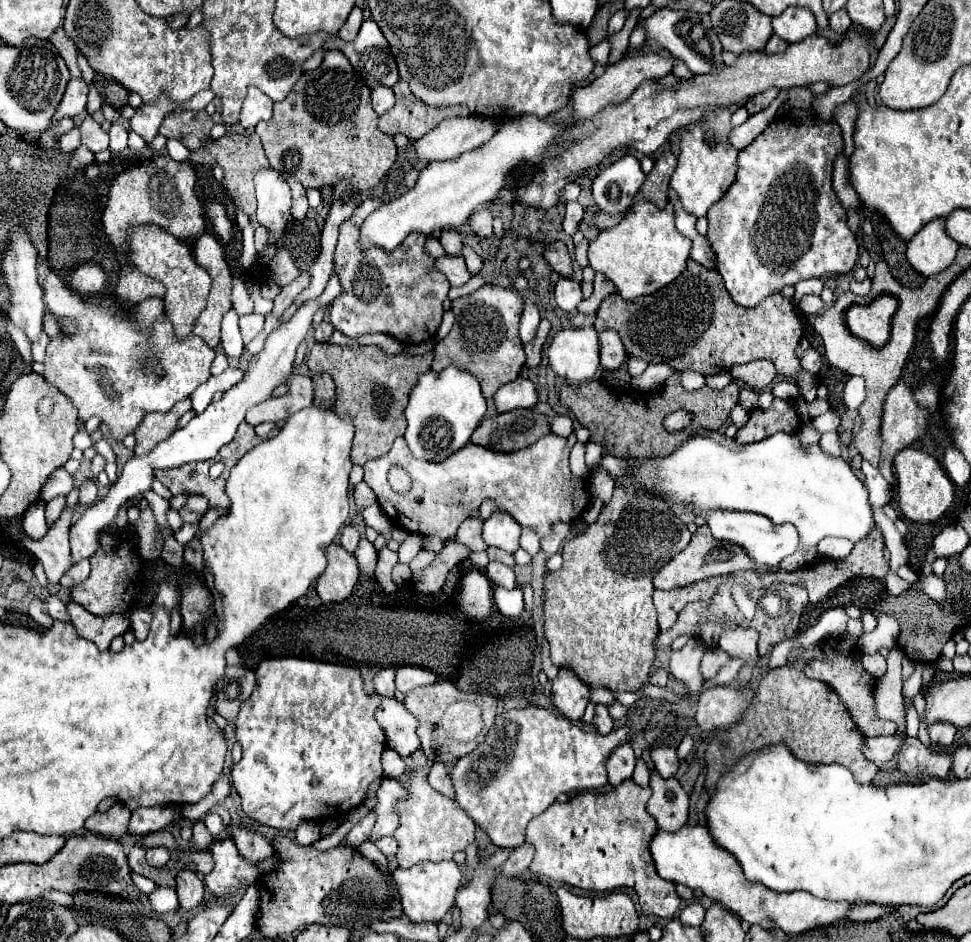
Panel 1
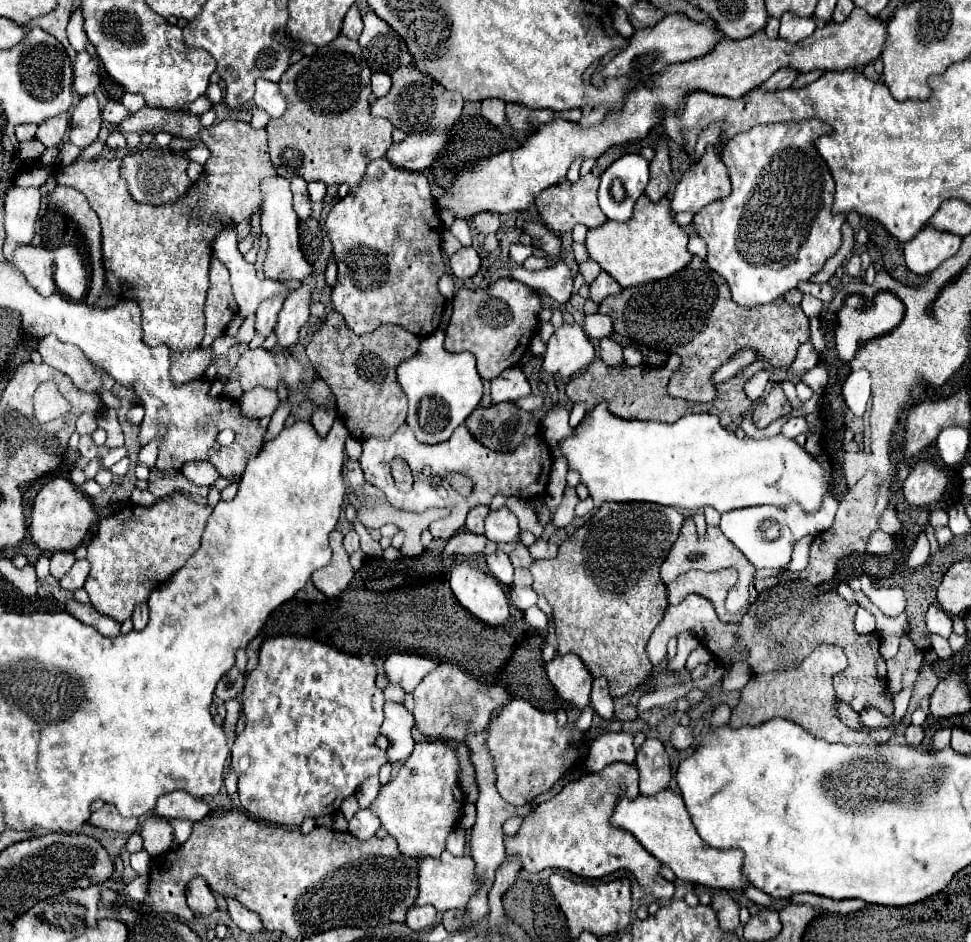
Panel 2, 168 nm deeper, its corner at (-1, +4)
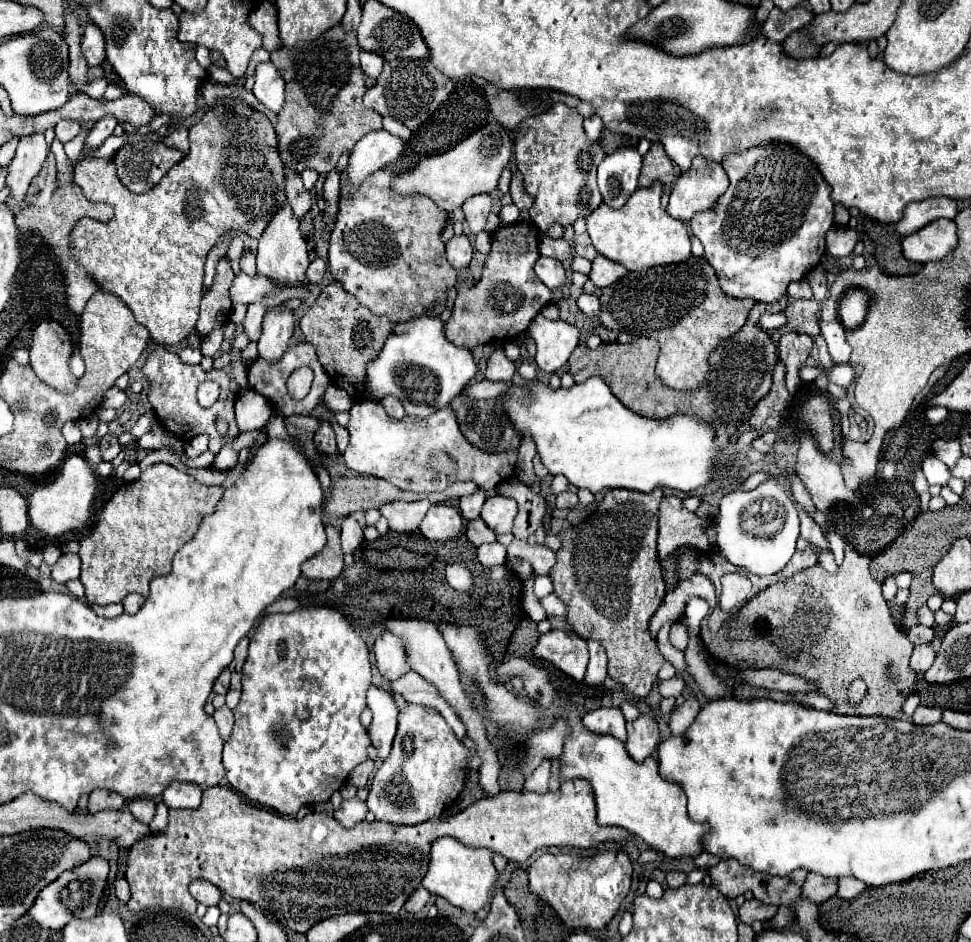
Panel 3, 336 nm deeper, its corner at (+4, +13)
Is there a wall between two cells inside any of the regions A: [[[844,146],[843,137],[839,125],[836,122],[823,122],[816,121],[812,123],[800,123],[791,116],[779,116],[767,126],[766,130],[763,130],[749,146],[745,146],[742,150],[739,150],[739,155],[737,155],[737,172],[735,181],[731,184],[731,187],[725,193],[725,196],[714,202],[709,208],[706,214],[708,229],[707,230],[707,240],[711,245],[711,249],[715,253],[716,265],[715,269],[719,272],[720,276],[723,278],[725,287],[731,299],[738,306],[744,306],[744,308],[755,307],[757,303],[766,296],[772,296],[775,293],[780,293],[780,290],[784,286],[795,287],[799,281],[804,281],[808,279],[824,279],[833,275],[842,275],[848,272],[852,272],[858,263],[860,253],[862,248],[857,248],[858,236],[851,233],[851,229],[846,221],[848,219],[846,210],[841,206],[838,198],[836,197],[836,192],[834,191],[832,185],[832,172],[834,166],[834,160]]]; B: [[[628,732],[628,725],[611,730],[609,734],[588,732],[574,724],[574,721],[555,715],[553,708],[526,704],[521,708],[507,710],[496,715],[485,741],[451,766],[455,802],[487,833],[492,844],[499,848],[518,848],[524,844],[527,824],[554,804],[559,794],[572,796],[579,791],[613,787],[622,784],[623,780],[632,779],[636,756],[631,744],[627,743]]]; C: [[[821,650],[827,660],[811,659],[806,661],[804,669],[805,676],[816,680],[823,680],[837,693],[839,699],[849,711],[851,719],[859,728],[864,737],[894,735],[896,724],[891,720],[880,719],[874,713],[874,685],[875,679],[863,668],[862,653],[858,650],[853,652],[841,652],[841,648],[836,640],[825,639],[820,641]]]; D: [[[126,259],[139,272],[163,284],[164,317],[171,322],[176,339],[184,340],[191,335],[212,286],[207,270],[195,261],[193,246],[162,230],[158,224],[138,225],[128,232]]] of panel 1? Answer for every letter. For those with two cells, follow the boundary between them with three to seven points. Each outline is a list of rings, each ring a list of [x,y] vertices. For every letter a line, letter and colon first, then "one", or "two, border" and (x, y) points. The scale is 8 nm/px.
A: one
B: two, border (626, 742), (621, 743), (606, 758), (605, 769), (608, 785)
C: one
D: one

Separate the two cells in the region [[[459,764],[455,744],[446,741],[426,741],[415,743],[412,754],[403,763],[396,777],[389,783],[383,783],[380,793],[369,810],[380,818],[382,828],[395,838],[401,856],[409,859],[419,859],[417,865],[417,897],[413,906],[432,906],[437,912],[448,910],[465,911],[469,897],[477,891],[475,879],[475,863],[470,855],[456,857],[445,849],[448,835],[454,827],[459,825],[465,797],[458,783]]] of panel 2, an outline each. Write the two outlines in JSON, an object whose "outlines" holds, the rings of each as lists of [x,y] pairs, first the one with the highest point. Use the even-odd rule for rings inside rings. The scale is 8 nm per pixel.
{"outlines":[[[[446,741],[415,743],[412,754],[396,777],[383,783],[369,810],[380,818],[382,828],[395,838],[401,856],[409,859],[440,858],[448,835],[459,825],[465,797],[458,783],[459,764],[455,744]]],[[[446,849],[440,858],[419,859],[417,865],[417,897],[413,906],[432,906],[437,912],[448,910],[465,911],[465,905],[469,897],[477,891],[477,879],[475,879],[475,863],[470,855],[456,857]]]]}

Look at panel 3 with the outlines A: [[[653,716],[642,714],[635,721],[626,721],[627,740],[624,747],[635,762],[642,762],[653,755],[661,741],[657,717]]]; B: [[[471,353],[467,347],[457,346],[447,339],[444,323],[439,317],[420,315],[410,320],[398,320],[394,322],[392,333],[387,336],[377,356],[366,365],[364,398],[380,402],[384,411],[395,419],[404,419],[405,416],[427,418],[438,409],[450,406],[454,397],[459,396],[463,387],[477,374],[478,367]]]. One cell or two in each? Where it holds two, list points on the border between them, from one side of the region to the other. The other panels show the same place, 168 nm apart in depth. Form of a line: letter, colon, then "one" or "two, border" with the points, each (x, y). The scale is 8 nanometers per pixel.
A: one
B: two, border (380, 401), (386, 394), (393, 394), (400, 400), (407, 415)

